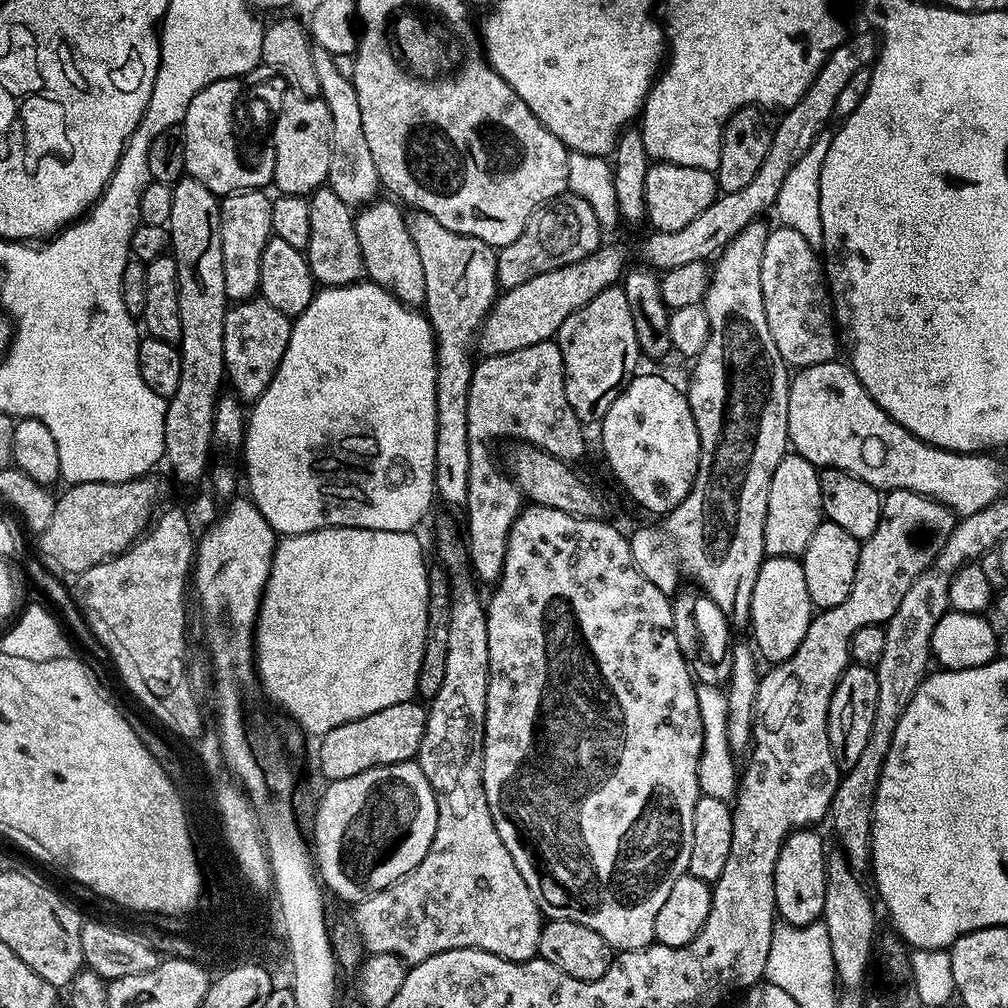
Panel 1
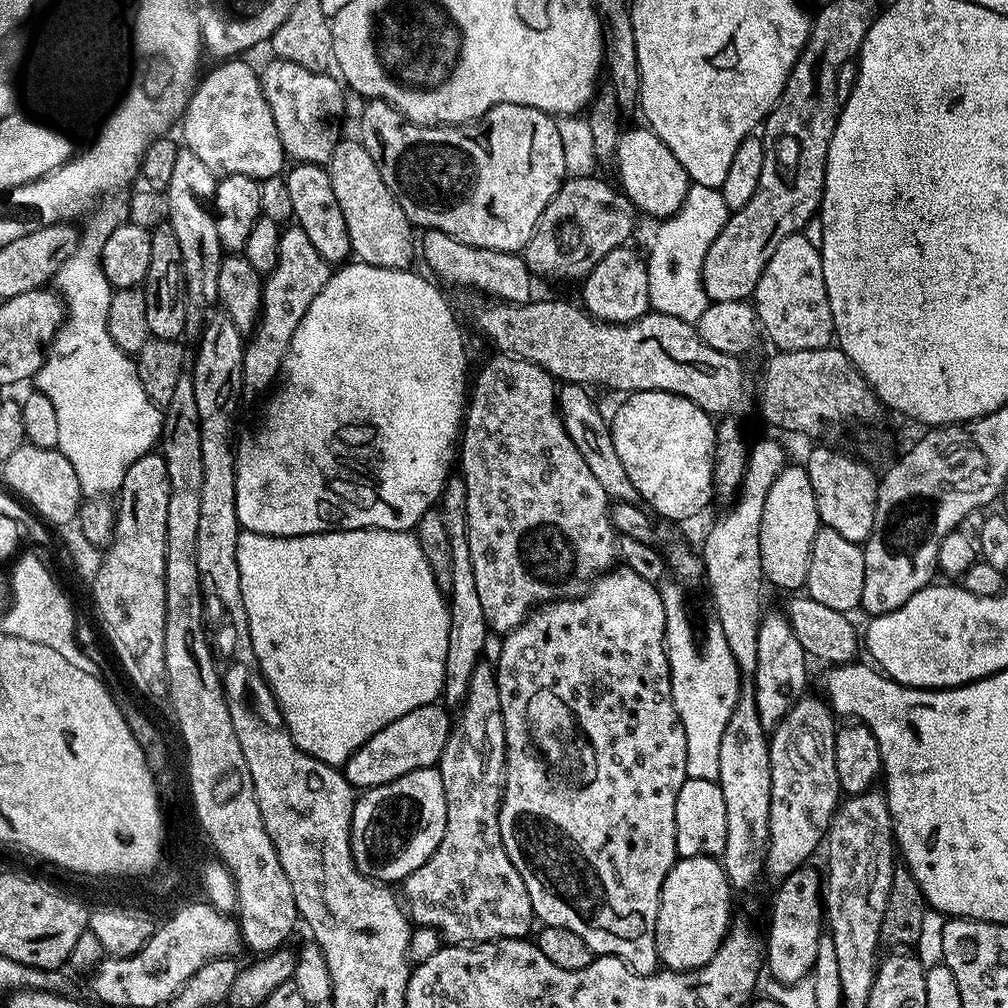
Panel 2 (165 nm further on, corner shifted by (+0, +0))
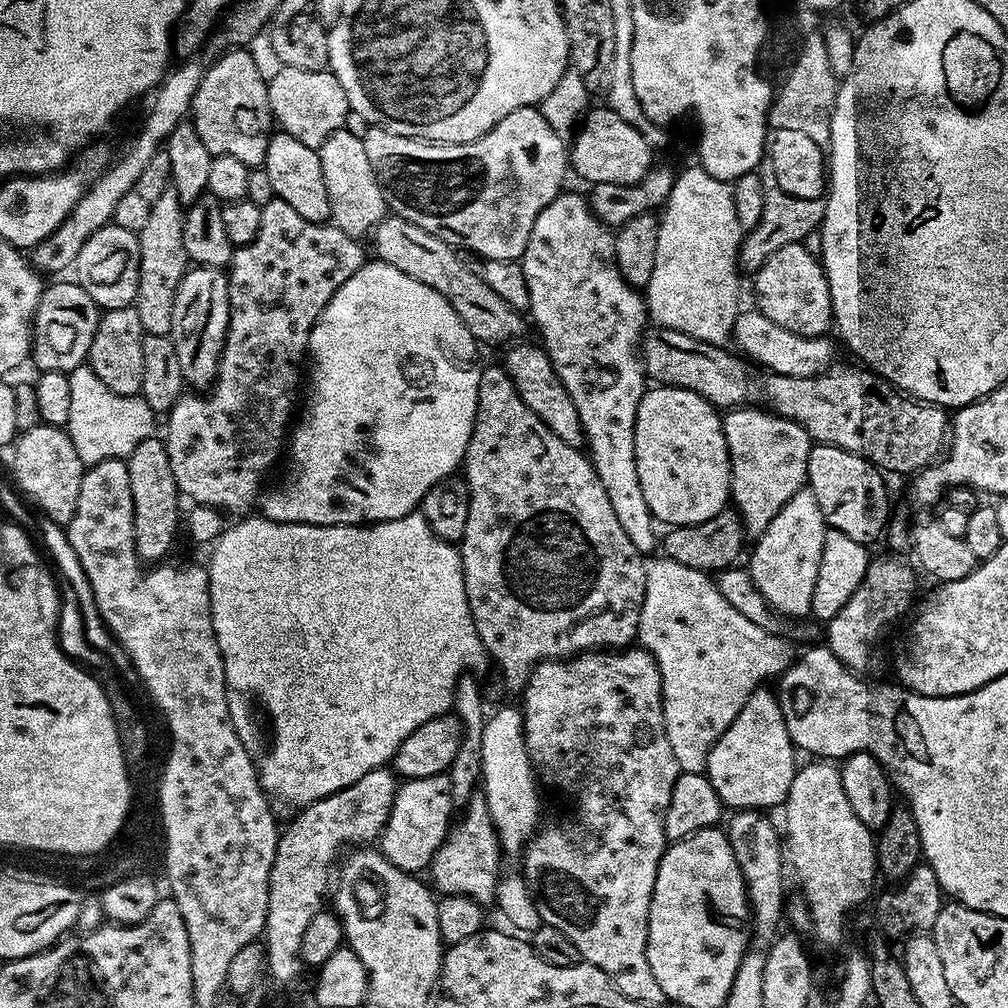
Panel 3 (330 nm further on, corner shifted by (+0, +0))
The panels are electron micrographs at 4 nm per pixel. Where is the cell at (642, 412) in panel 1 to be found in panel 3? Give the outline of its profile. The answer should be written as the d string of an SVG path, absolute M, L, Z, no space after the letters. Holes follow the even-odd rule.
M652 386L638 402L638 418L634 422L634 458L638 462L638 482L642 482L644 506L664 526L697 524L714 518L730 504L732 467L719 411L706 398L685 388Z

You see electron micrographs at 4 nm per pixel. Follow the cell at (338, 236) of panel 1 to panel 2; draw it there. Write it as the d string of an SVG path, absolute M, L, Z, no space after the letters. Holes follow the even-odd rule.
M293 163L287 169L284 181L290 189L290 202L294 205L292 214L295 223L302 230L306 230L306 235L310 237L310 243L318 249L318 254L322 254L322 258L326 258L328 264L333 266L343 265L352 256L350 230L346 230L346 218L342 218L342 206L338 206L338 197L334 195L334 186L330 186L330 174L327 167L322 164Z

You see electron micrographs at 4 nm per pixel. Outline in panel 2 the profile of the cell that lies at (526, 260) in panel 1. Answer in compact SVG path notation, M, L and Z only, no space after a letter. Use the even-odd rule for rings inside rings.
M593 174L565 179L556 197L548 203L548 211L541 214L530 242L522 249L524 261L533 277L583 281L588 271L602 262L610 250L631 241L628 239L638 219L637 213L615 187L612 189L598 177Z

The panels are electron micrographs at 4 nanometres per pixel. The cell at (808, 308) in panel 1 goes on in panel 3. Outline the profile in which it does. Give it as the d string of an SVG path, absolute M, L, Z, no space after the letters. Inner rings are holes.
M803 243L782 246L782 250L774 250L770 258L754 273L756 280L755 307L770 322L790 330L790 334L803 336L823 336L833 327L832 299L830 286L824 273L824 265Z

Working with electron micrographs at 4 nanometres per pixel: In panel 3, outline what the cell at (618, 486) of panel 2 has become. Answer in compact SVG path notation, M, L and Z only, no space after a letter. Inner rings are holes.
M513 343L505 351L509 352L502 360L503 368L508 371L508 376L514 382L522 402L526 402L526 406L530 406L530 410L534 410L534 414L538 414L538 418L542 418L542 422L546 422L546 426L550 426L550 430L554 430L554 434L558 434L558 438L562 438L562 442L566 442L566 446L583 449L586 441L582 430L582 418L578 418L578 409L575 408L574 402L570 402L570 394L566 390L566 386L562 386L543 347L539 343L524 343Z

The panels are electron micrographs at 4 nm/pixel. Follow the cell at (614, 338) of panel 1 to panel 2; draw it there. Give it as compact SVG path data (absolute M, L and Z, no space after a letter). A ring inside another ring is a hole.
M621 246L610 250L602 262L595 264L588 275L582 281L584 287L584 300L582 307L593 320L603 320L605 324L629 324L631 320L637 320L640 316L648 315L650 305L648 303L648 265L643 255L639 256L632 246Z

